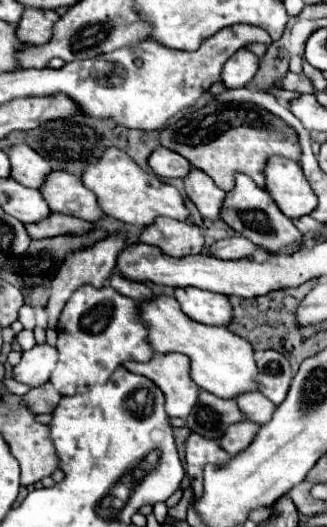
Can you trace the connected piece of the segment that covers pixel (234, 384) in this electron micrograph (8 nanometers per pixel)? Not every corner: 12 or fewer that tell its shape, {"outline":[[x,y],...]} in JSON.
{"outline":[[176,298],[142,302],[156,352],[190,358],[206,392],[258,390],[252,344],[190,320]]}

